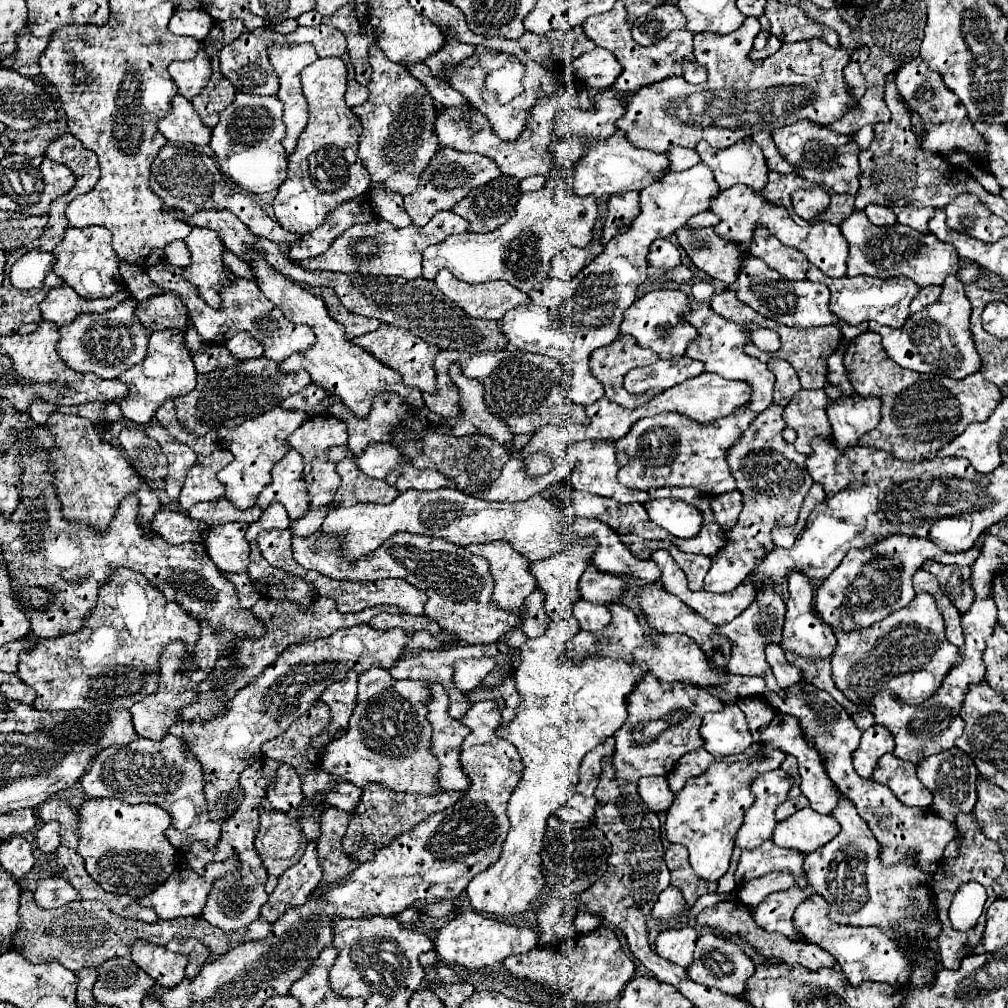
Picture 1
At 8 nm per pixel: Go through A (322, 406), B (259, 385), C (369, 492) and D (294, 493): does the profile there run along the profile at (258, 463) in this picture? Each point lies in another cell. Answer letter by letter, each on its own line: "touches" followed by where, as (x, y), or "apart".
A: touches (293, 411)
B: touches (247, 418)
C: apart
D: touches (270, 476)

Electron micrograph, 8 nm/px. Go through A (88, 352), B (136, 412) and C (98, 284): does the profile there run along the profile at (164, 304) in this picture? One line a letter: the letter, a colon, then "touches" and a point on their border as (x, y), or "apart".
A: touches (140, 320)
B: touches (168, 328)
C: apart

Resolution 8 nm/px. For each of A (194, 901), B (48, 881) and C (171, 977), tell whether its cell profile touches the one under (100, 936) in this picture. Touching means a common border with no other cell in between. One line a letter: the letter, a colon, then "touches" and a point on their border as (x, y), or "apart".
A: touches (180, 916)
B: touches (55, 907)
C: touches (145, 940)

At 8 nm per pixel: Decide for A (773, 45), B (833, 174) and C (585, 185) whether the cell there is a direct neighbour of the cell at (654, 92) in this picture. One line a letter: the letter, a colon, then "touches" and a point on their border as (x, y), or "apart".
A: touches (765, 57)
B: touches (800, 120)
C: touches (637, 145)

